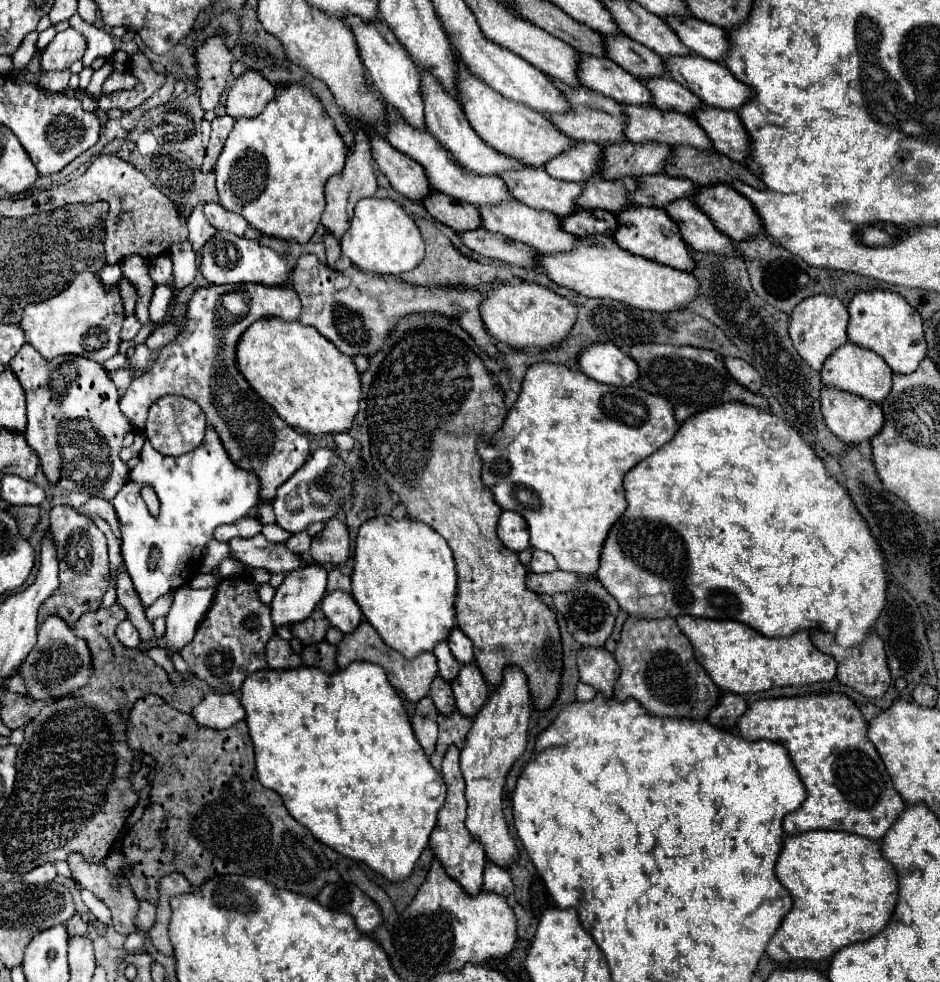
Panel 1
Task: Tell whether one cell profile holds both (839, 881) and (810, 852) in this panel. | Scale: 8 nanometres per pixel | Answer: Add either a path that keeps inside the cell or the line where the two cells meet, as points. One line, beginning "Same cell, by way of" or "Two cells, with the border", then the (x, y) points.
Same cell, by way of (825, 885)

